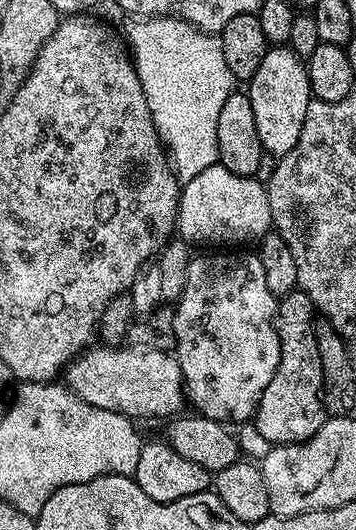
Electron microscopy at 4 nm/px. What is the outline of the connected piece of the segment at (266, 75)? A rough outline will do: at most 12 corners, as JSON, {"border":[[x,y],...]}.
{"border":[[267,47],[248,82],[263,153],[288,154],[312,99],[305,59]]}

